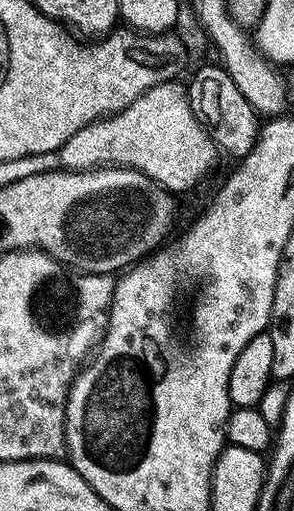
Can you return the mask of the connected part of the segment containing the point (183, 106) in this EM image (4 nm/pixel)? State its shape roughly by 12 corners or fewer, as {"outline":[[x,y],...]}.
{"outline":[[160,82],[74,132],[61,167],[129,166],[176,196],[218,151]]}

